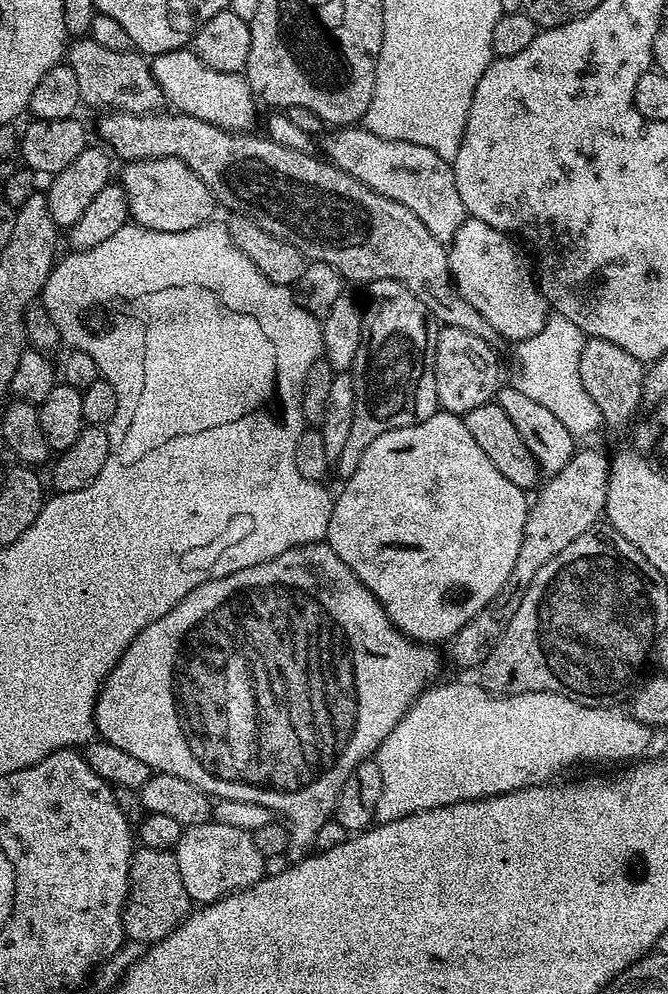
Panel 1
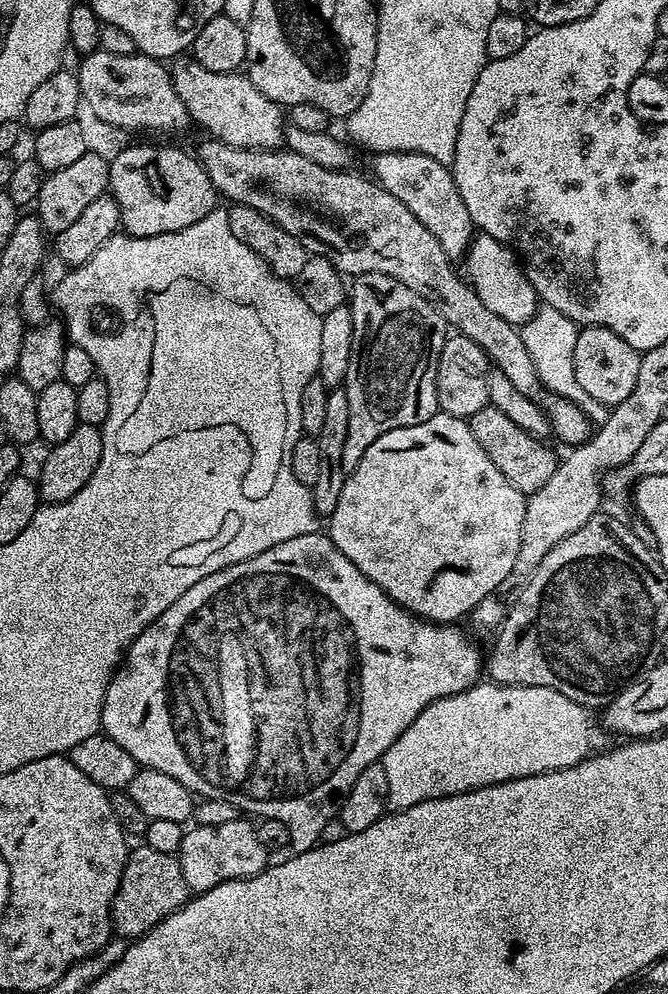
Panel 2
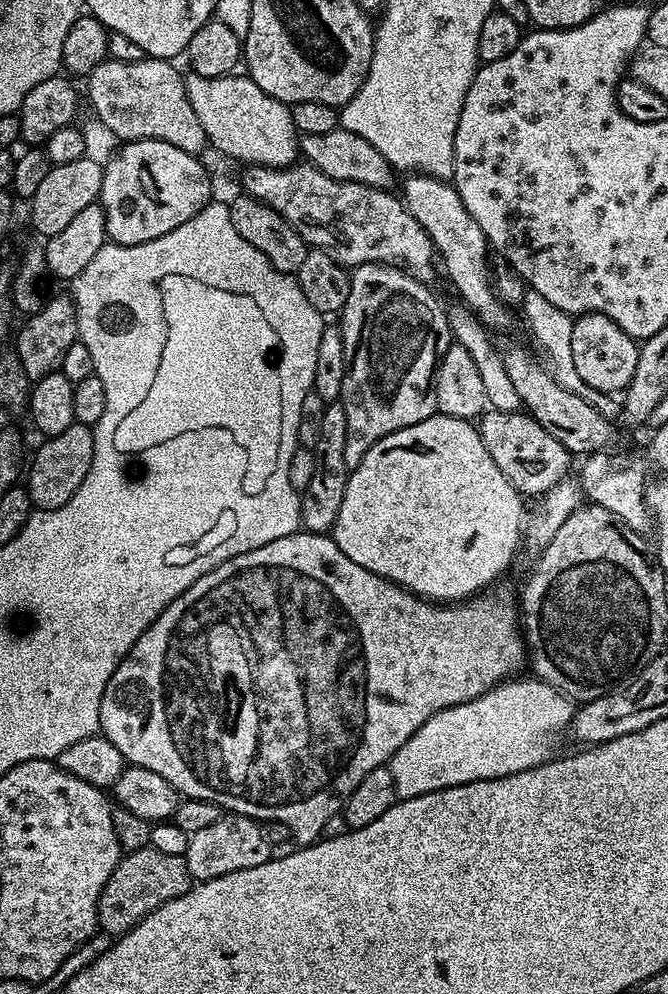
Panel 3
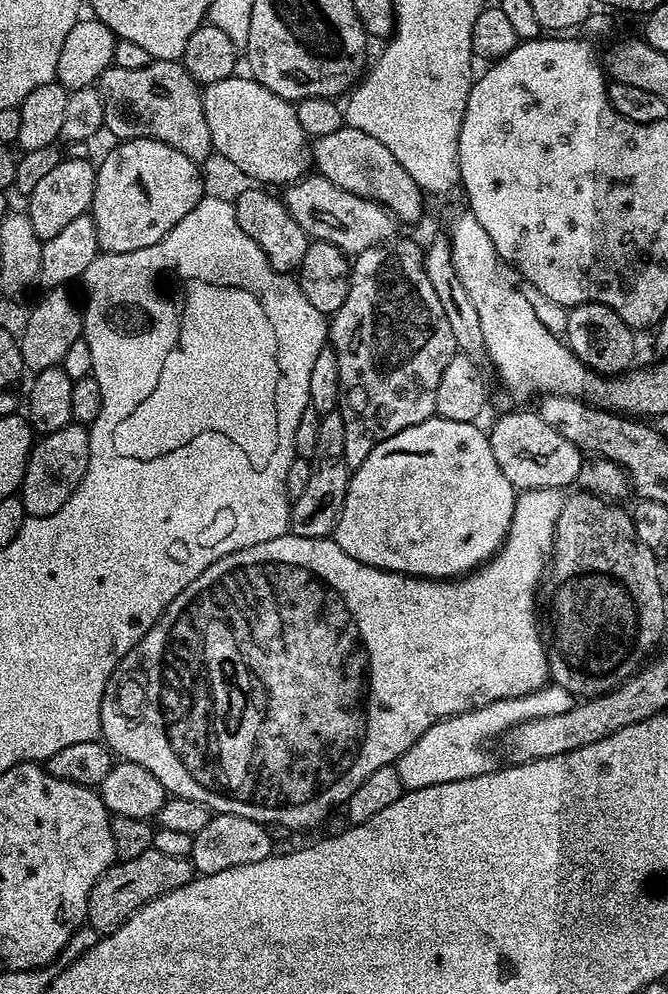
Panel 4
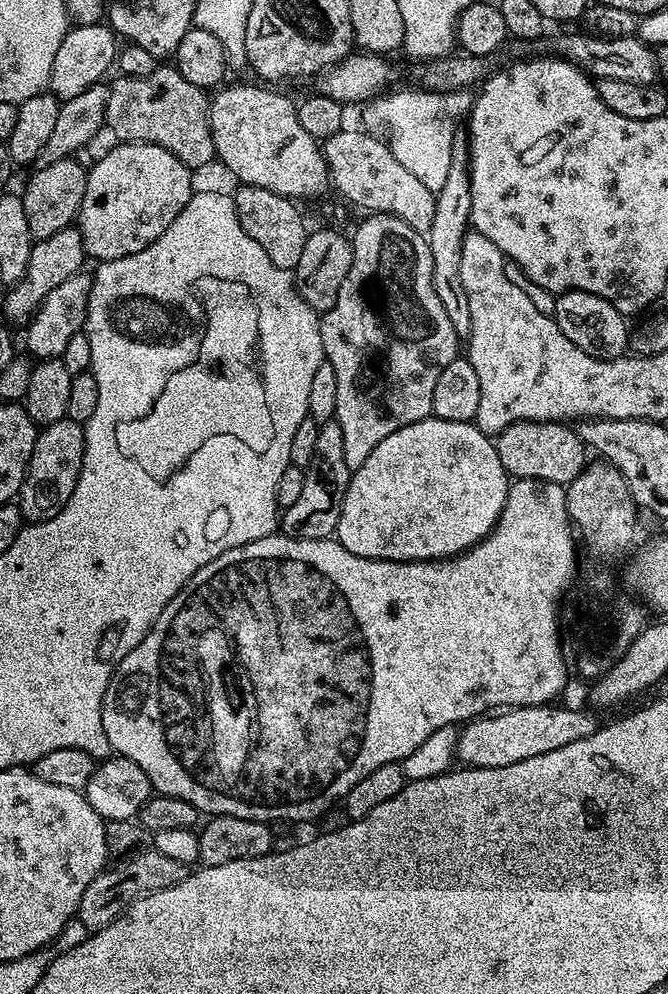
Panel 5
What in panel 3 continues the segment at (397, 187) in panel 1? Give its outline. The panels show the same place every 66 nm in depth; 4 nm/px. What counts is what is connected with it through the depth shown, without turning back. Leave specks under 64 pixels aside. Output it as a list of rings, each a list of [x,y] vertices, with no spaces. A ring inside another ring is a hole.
[[[408,174],[403,178],[404,205],[432,240],[432,247],[442,265],[443,275],[445,272],[456,287],[456,292],[460,295],[457,297],[467,304],[489,329],[506,327],[512,316],[508,313],[509,305],[500,299],[490,272],[488,276],[490,245],[486,234],[482,234],[482,226],[478,226],[478,222],[470,218],[470,210],[462,206],[462,198],[449,181],[423,174]]]

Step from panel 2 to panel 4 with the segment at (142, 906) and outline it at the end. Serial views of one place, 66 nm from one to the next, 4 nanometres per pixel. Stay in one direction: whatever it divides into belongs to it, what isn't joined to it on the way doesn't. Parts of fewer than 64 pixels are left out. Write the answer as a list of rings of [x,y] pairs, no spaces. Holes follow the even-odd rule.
[[[154,847],[146,850],[146,854],[138,854],[138,858],[116,860],[100,875],[90,890],[87,927],[101,934],[118,930],[118,926],[128,921],[139,908],[146,906],[146,902],[186,886],[193,879],[194,869],[189,857],[170,858]]]

